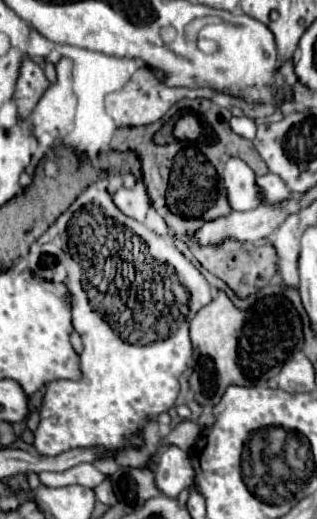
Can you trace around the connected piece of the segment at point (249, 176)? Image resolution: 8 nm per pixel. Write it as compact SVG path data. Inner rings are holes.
M229 158L223 180L233 210L253 210L261 204L261 190L257 190L255 172L243 160Z

